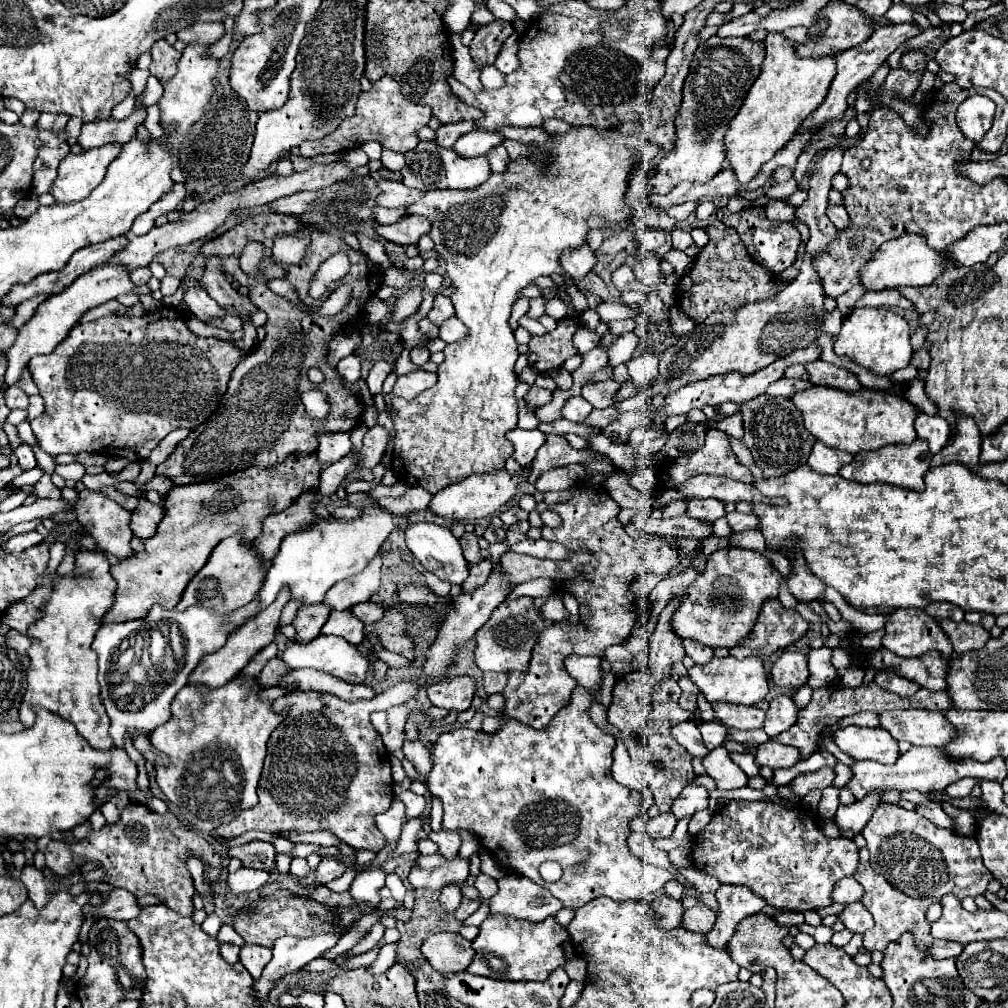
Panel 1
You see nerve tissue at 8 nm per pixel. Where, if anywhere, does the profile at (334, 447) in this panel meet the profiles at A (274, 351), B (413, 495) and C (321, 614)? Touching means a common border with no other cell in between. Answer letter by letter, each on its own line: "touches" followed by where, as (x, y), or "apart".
A: touches (329, 432)
B: apart
C: apart

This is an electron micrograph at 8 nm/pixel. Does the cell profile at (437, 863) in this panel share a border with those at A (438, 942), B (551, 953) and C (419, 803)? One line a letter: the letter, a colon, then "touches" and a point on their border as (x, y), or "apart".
A: apart
B: apart
C: apart

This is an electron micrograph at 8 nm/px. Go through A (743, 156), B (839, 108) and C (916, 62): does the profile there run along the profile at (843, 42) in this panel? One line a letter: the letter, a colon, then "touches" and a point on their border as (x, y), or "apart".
A: touches (810, 56)
B: touches (855, 45)
C: apart

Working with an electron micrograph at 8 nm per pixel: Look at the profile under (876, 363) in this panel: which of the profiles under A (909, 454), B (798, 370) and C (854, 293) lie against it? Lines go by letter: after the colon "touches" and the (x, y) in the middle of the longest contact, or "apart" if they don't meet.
A: apart
B: apart
C: touches (849, 311)

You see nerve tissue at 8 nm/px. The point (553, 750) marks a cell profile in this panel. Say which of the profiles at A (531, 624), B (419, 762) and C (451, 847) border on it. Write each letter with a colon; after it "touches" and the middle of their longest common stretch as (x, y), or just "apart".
A: apart
B: touches (416, 770)
C: touches (449, 829)

